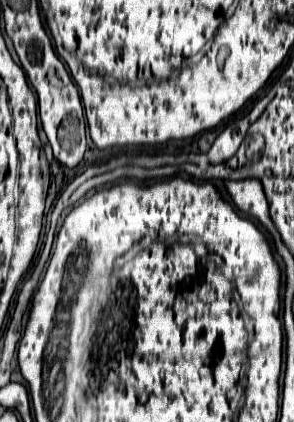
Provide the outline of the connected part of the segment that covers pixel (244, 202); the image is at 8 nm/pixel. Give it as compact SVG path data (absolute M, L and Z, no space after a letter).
M255 178L233 180L233 182L227 182L225 186L227 186L227 192L231 194L235 206L243 214L257 218L273 236L277 236L277 230L269 216L269 202L265 198L265 192L263 192L263 186L259 180L255 180Z

